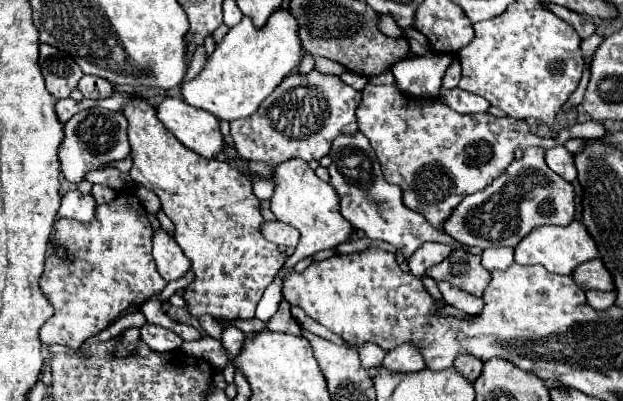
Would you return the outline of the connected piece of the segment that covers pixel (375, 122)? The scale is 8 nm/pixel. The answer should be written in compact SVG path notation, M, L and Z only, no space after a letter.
M367 84L361 94L357 124L369 138L387 182L397 184L403 190L403 204L423 214L437 230L441 230L443 220L465 196L487 188L507 170L517 148L541 146L547 150L572 138L600 138L607 133L603 124L590 120L562 129L556 139L541 138L529 130L527 122L509 116L495 118L487 112L459 114L447 108L441 98L415 100L403 96L397 86Z

